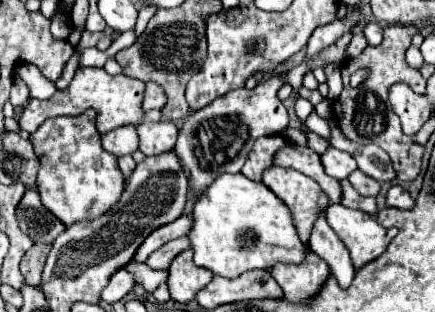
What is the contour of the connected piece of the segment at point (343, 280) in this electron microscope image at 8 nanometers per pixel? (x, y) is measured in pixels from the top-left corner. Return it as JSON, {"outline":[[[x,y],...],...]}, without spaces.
{"outline":[[[320,211],[318,219],[316,219],[314,227],[312,227],[312,235],[310,235],[308,245],[316,255],[320,255],[328,263],[328,267],[334,273],[338,285],[348,287],[354,273],[356,273],[356,269],[352,265],[348,249],[336,237],[332,227],[326,223],[326,213],[324,211]]]}

